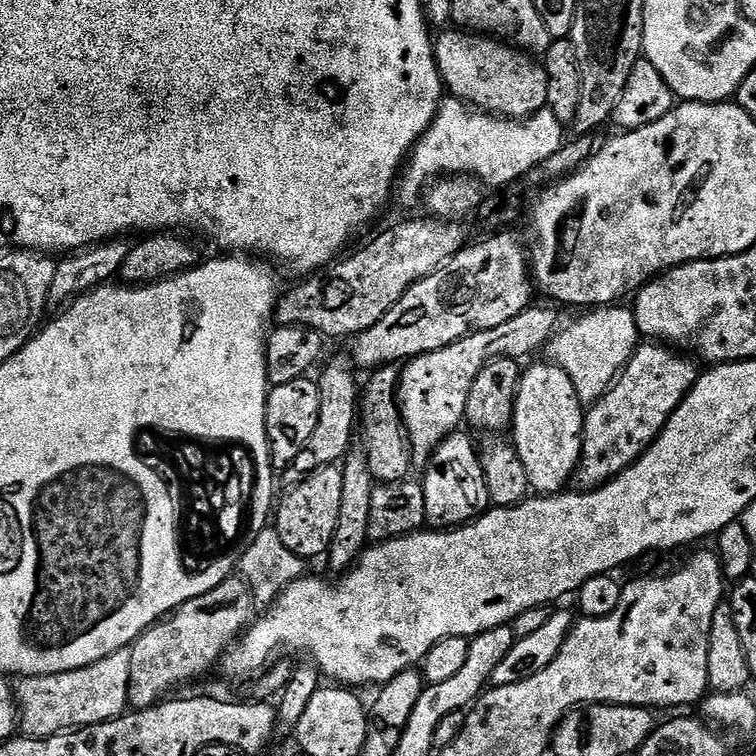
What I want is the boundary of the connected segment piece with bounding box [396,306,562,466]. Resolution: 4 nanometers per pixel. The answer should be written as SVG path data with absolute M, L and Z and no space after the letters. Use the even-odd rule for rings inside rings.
M533 306L503 326L475 332L442 350L416 356L400 368L400 386L396 389L396 400L400 404L404 428L408 431L412 458L417 465L427 465L438 445L465 423L466 402L470 398L474 378L478 378L478 374L491 360L525 358L524 356L532 356L539 348L541 351L547 345L562 324L562 319L555 312L557 309L552 308Z

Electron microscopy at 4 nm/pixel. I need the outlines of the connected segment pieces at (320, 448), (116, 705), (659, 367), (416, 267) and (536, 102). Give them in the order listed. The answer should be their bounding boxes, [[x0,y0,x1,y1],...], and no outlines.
[[283,363,362,485],[10,647,131,740],[570,342,702,492],[274,220,469,338],[434,31,548,118]]

